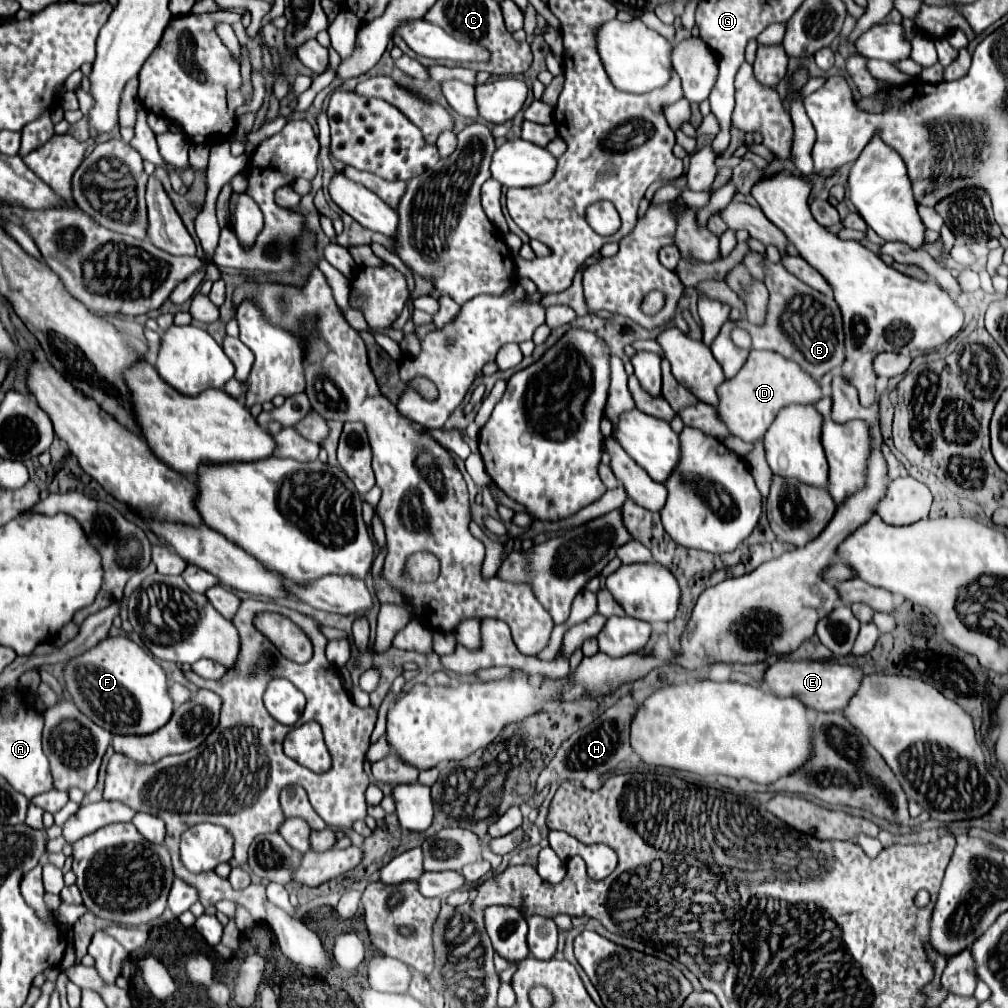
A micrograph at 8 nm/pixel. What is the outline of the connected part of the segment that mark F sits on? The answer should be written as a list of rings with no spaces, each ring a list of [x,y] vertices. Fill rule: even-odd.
[[[125,635],[107,637],[95,647],[87,649],[83,655],[69,659],[63,667],[63,685],[77,709],[113,735],[147,735],[149,731],[157,731],[159,727],[163,727],[163,723],[167,723],[167,719],[171,719],[173,715],[173,701],[167,695],[165,671],[155,663],[151,653],[143,651]]]

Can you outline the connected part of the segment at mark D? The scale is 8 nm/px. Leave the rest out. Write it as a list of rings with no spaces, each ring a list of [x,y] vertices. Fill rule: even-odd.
[[[751,351],[735,379],[719,385],[719,403],[715,409],[731,435],[741,437],[747,443],[755,443],[765,435],[781,407],[791,403],[817,403],[821,397],[823,391],[819,383],[801,371],[799,365],[769,351]]]

